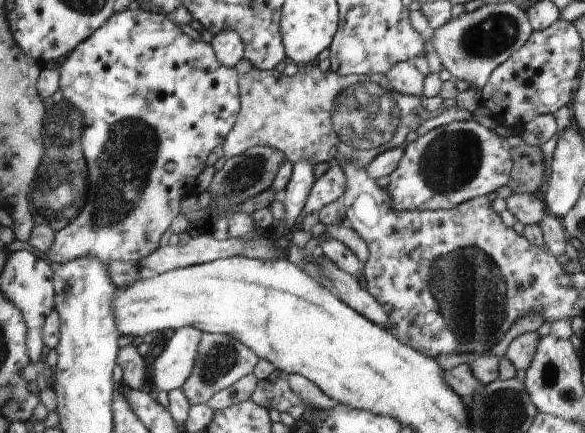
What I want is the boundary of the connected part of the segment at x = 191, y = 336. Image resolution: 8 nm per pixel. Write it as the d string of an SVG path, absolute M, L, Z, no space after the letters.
M190 326L175 330L154 362L152 379L160 391L168 393L184 387L190 373L193 373L202 333L202 330Z

